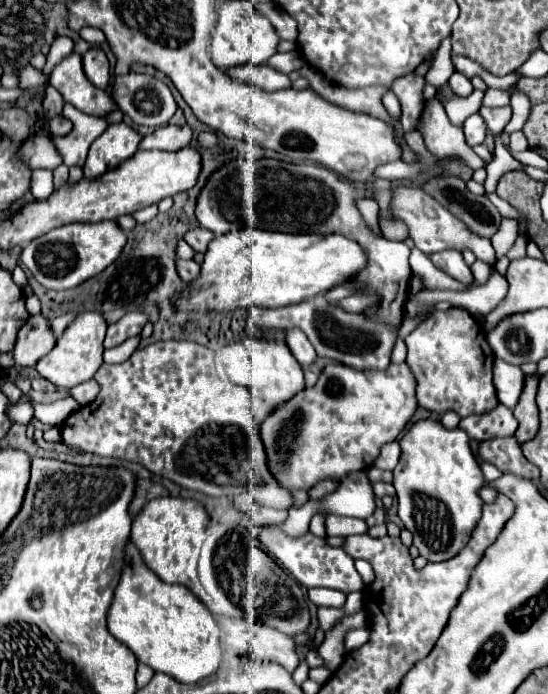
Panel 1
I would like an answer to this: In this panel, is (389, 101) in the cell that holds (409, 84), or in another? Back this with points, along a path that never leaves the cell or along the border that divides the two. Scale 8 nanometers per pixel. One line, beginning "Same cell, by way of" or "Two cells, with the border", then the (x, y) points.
Two cells, with the border (389, 89), (396, 94), (396, 97), (400, 102), (401, 117), (399, 119)

